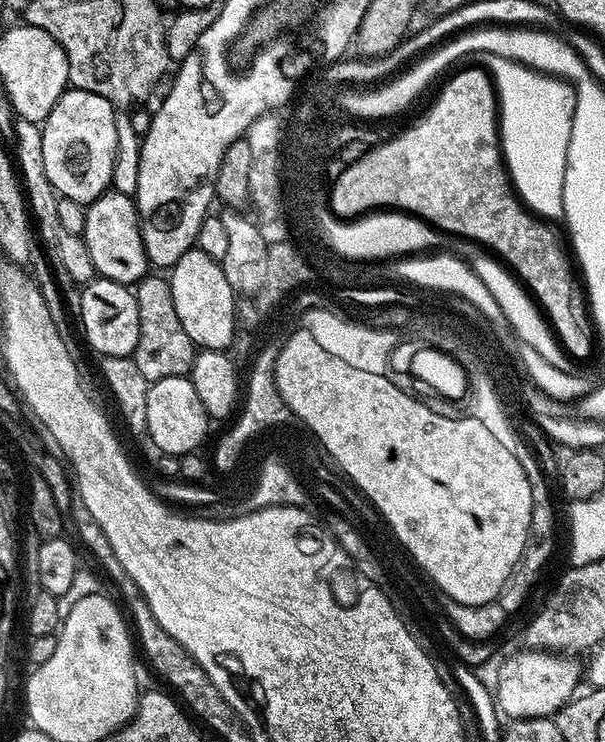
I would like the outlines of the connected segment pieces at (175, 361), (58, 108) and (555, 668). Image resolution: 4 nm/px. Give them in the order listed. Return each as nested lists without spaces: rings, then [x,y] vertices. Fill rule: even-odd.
[[[149,274],[145,276],[134,292],[138,304],[139,325],[141,326],[134,359],[138,370],[142,370],[142,378],[146,378],[150,382],[162,378],[188,376],[198,351],[190,334],[186,334],[186,329],[182,327],[182,322],[178,318],[178,310],[174,310],[171,283],[165,277],[163,280],[160,276],[163,275]]]
[[[69,87],[41,127],[46,176],[61,197],[87,206],[109,191],[114,174],[118,130],[117,109],[106,98]]]
[[[523,650],[516,652],[500,668],[500,677],[494,683],[494,699],[499,711],[512,720],[533,720],[539,716],[555,717],[556,713],[577,695],[576,683],[582,680],[582,668],[575,664],[568,654],[557,654],[543,650]]]

